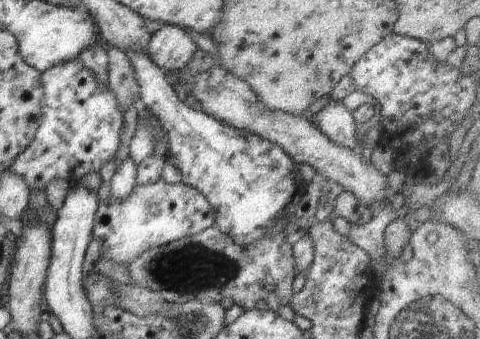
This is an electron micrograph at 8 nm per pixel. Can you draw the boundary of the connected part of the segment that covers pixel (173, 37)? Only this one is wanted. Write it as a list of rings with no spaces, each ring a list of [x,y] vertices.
[[[165,25],[152,33],[148,53],[155,64],[170,72],[185,69],[190,57],[198,49],[193,38],[183,28]]]

